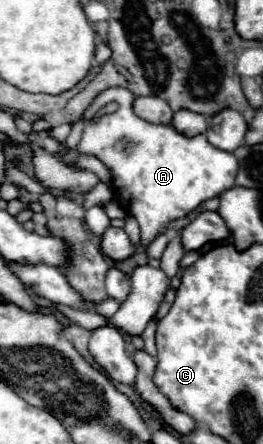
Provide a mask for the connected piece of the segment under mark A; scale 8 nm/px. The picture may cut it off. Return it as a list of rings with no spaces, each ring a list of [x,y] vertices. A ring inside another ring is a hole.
[[[114,87],[114,89],[102,91],[84,113],[86,125],[84,125],[84,133],[82,133],[82,139],[76,147],[76,151],[98,157],[110,169],[112,179],[114,179],[114,189],[118,193],[118,201],[126,209],[126,213],[130,213],[138,221],[140,231],[142,231],[140,243],[144,247],[148,247],[148,243],[154,241],[156,235],[166,231],[166,225],[172,219],[186,217],[202,201],[218,197],[222,191],[230,189],[234,185],[234,179],[238,173],[238,159],[234,157],[234,153],[228,153],[228,151],[222,151],[222,149],[216,149],[214,145],[210,145],[204,135],[184,137],[172,125],[154,125],[154,123],[140,119],[132,111],[132,101],[134,101],[134,95],[128,89]],[[112,101],[118,105],[116,111],[98,117],[100,109],[104,109]]]

